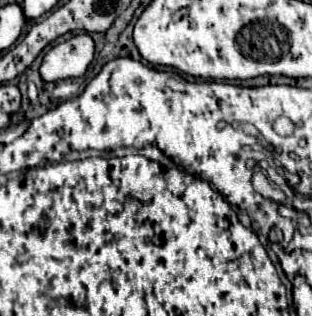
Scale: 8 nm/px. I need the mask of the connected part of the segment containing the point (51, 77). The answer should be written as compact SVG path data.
M87 33L73 35L71 39L51 47L45 53L43 63L39 67L39 75L47 83L81 77L91 65L93 55L95 55L95 45L91 35Z

